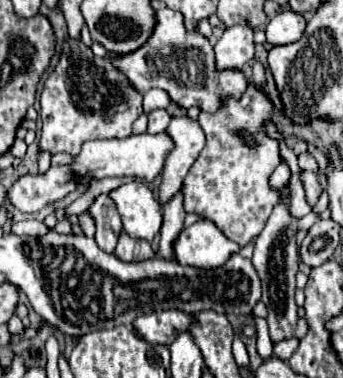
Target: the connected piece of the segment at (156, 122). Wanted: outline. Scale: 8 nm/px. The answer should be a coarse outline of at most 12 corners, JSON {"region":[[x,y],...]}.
{"region":[[153,109],[149,115],[149,133],[167,129],[171,115],[167,109]]}

